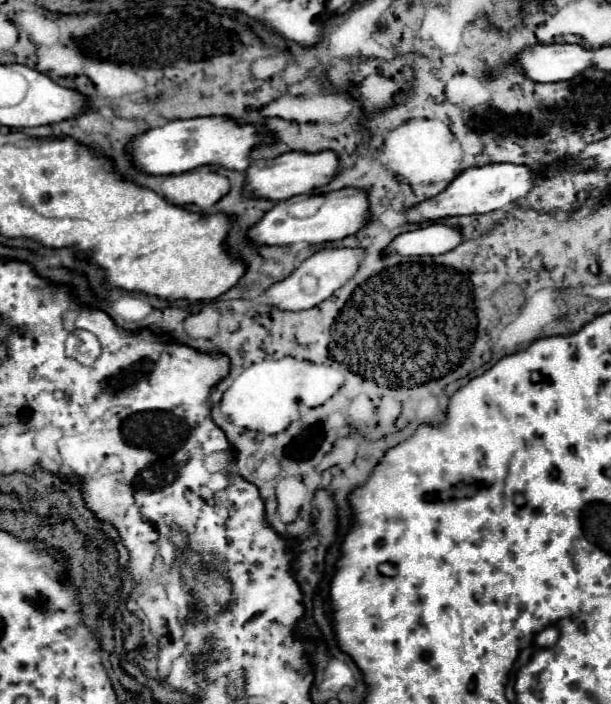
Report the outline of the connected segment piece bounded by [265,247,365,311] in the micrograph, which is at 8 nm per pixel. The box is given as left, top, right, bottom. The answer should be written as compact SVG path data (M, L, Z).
M341 247L341 249L321 249L313 253L309 259L305 259L287 279L281 283L275 283L267 289L267 303L277 305L285 311L301 311L319 305L321 301L329 299L339 287L343 287L361 265L361 259L365 257L365 249L361 247Z

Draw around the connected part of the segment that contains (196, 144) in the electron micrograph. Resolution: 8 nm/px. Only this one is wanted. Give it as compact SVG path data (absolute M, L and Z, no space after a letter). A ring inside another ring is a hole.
M197 117L185 121L171 121L163 127L149 129L147 133L135 137L129 149L139 169L151 175L185 173L201 165L219 165L233 171L245 171L245 167L249 167L251 163L249 151L253 151L253 143L257 143L261 135L265 135L261 127L249 127L249 123L241 127L241 123L235 119Z

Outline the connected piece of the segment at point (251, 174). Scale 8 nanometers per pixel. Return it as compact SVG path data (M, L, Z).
M291 151L271 159L265 169L257 169L255 165L251 165L245 173L247 173L247 191L253 197L283 201L325 187L333 179L333 175L337 175L337 155L333 155L333 151L317 151L317 155L305 155L305 151Z

